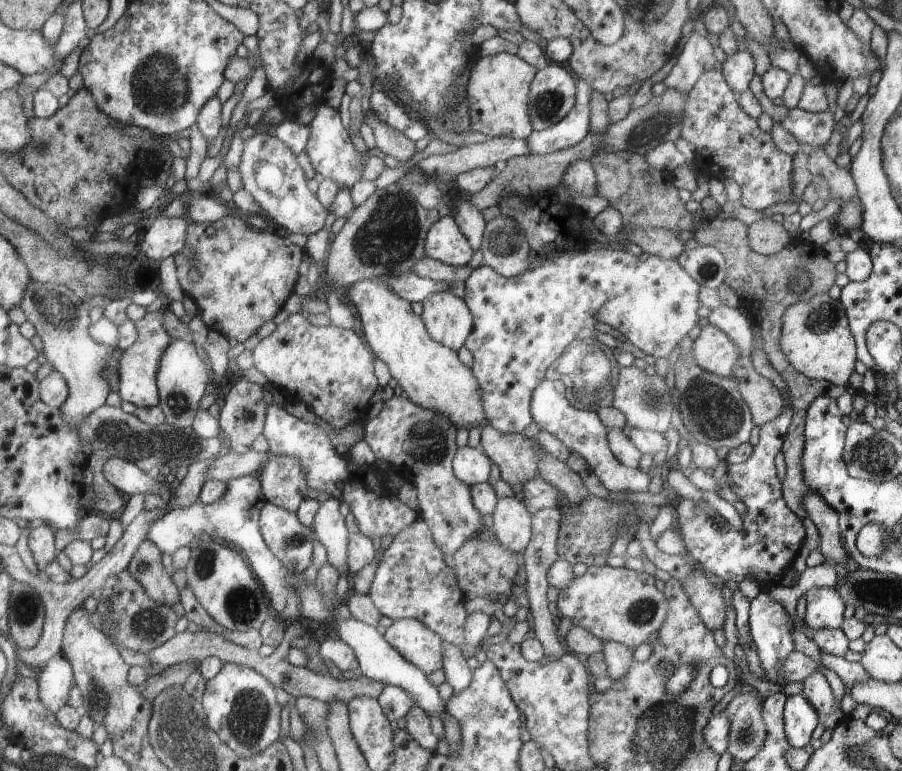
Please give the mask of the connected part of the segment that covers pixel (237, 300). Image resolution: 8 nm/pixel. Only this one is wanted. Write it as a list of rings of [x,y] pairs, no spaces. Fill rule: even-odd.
[[[232,215],[216,222],[191,222],[187,238],[184,250],[174,257],[183,293],[195,302],[208,329],[243,343],[283,308],[298,280],[304,249],[284,244],[284,236],[274,236],[274,232],[250,230],[243,220]],[[191,268],[200,272],[196,283],[188,280]]]

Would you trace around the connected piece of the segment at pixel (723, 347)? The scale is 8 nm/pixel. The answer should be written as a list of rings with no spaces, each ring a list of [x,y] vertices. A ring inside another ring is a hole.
[[[704,323],[693,344],[694,362],[705,371],[730,377],[741,352],[732,339],[717,326]]]

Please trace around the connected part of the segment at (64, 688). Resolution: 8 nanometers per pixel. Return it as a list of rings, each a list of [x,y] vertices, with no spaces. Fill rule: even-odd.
[[[62,652],[53,656],[36,674],[38,698],[50,710],[58,712],[68,702],[74,682],[74,668]]]

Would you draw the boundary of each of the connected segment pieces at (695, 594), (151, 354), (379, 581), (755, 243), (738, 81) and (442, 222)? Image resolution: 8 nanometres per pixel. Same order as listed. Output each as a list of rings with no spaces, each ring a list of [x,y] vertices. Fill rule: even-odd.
[[[698,570],[690,572],[681,583],[701,621],[711,631],[723,628],[726,602],[720,588],[710,584],[707,576]]]
[[[163,309],[147,312],[135,322],[138,329],[136,342],[124,350],[119,362],[119,393],[124,402],[132,402],[137,407],[154,408],[160,404],[160,389],[157,386],[157,374],[161,358],[173,338],[163,327]]]
[[[418,518],[413,525],[393,536],[392,543],[384,550],[381,561],[377,564],[372,581],[370,597],[381,616],[396,619],[416,619],[441,635],[441,638],[459,648],[465,644],[464,621],[469,615],[465,609],[466,598],[457,585],[455,570],[446,565],[441,548],[433,539],[428,525]]]
[[[769,217],[748,225],[747,230],[749,245],[761,255],[776,254],[790,242],[786,228]]]
[[[746,48],[726,57],[722,63],[722,74],[725,75],[733,90],[741,94],[749,89],[752,78],[756,76],[754,68],[754,57]]]
[[[451,214],[438,219],[424,241],[426,256],[453,267],[463,267],[474,256],[473,246]]]

